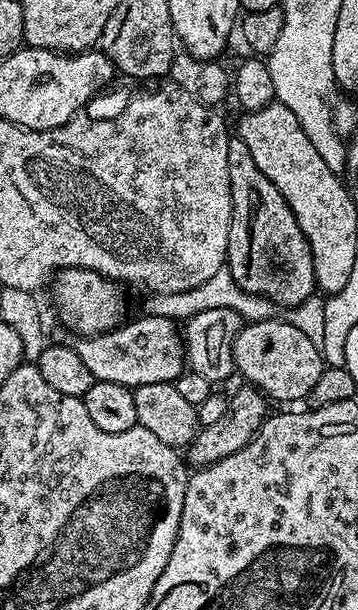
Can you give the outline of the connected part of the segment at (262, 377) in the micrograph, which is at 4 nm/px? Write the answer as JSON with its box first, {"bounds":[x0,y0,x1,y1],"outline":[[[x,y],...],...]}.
{"bounds":[232,316,326,403],"outline":[[[273,316],[253,321],[249,326],[248,323],[241,325],[232,345],[236,374],[244,377],[248,381],[245,383],[251,384],[273,403],[307,399],[310,388],[314,388],[318,376],[322,376],[326,368],[320,347],[315,346],[301,329],[283,317]]]}

